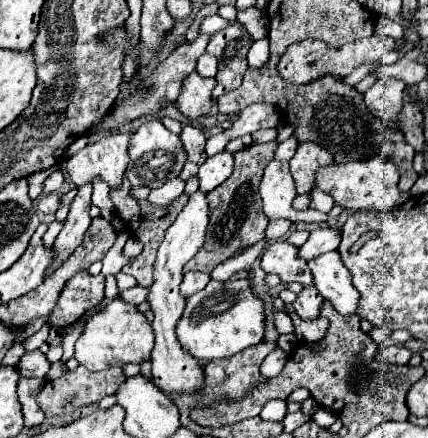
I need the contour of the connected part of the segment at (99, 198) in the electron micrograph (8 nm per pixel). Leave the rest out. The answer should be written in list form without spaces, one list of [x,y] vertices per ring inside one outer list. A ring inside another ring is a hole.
[[[99,178],[93,182],[93,204],[99,206],[101,218],[105,218],[109,222],[113,220],[115,212],[113,212],[113,202],[109,198],[109,186],[103,180],[99,180]]]

